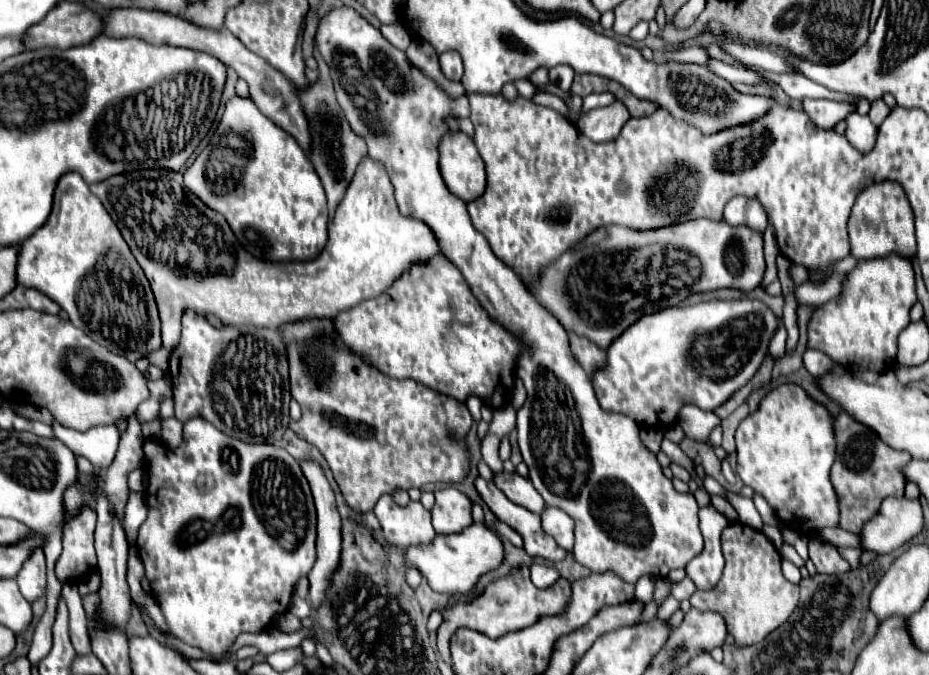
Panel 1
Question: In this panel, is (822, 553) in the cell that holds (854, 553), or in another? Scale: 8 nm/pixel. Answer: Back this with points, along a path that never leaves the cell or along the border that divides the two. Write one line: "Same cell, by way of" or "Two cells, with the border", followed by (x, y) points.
Two cells, with the border (838, 549), (839, 554), (841, 554), (841, 556), (845, 558), (847, 562), (849, 562), (850, 569)

